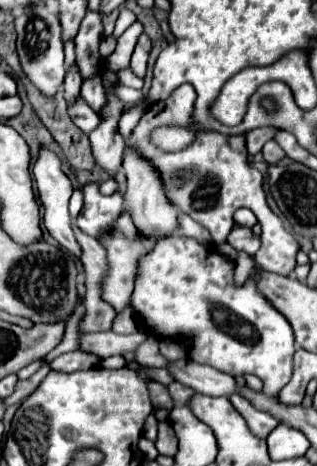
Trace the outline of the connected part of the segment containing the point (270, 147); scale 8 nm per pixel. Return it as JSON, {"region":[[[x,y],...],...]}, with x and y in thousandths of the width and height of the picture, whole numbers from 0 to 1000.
{"region":[[[864,298],[842,303],[823,326],[836,345],[858,354],[877,352],[902,335]]]}

